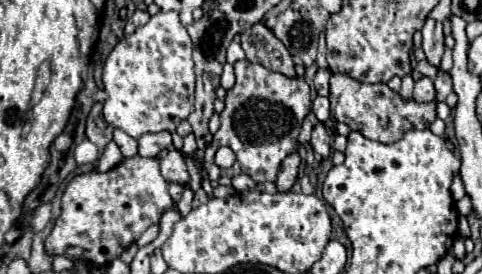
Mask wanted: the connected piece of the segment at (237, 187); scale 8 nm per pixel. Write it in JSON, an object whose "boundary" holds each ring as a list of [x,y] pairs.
{"boundary":[[[240,174],[232,178],[231,185],[236,192],[242,193],[252,189],[256,185],[256,182],[247,174]]]}

